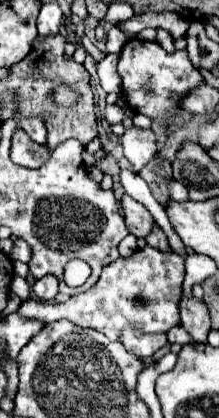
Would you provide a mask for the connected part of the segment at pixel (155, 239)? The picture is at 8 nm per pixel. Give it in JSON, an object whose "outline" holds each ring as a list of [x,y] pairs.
{"outline":[[[155,226],[155,230],[145,238],[145,242],[149,244],[149,246],[155,246],[157,250],[163,250],[163,252],[171,252],[171,248],[169,248],[169,242],[167,242],[167,236],[161,232],[161,228],[159,226]]]}

